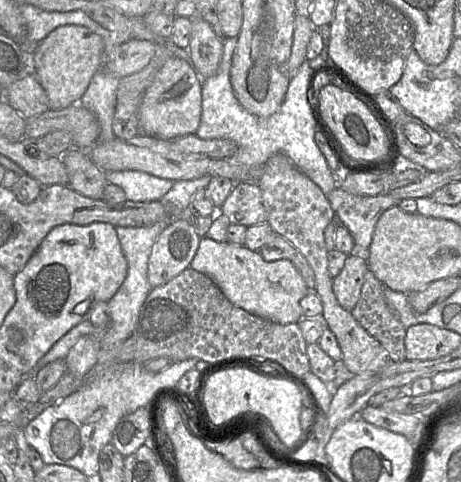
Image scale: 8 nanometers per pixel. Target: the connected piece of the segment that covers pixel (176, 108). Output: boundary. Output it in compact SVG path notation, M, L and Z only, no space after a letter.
M176 56L169 57L143 93L138 112L142 134L166 140L196 134L201 114L202 79L190 61Z

